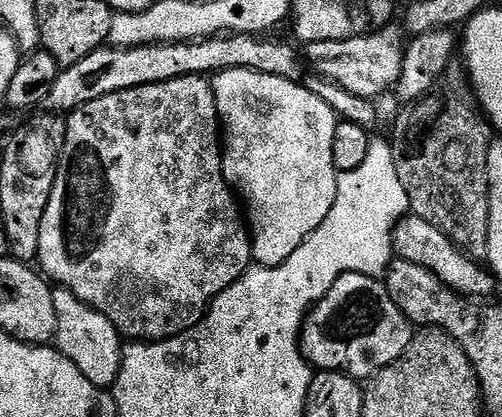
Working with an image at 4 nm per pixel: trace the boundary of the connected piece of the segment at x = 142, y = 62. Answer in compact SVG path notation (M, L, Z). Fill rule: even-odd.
M228 33L216 37L203 37L200 41L166 41L162 45L141 45L127 49L103 47L92 51L80 63L67 65L56 79L52 91L48 91L45 108L59 115L69 115L82 105L92 103L96 99L104 99L104 95L112 95L116 91L128 91L145 85L168 83L181 77L206 77L215 73L223 73L229 69L247 69L264 75L276 75L280 79L301 82L302 76L308 73L308 61L301 52L298 53L286 41L273 41L270 35L255 35L252 33Z

